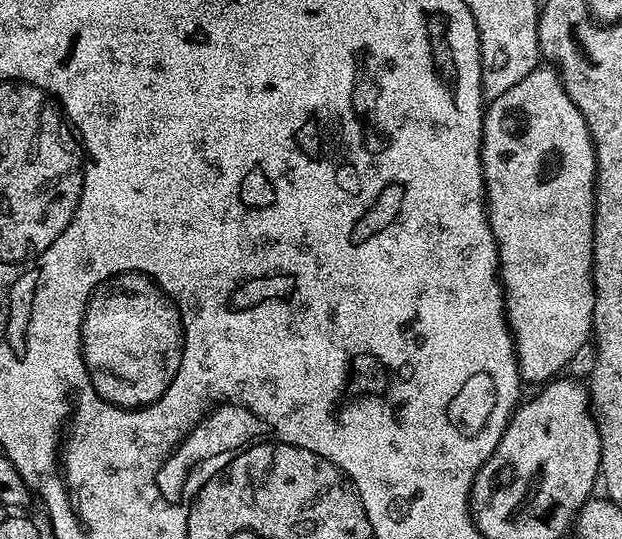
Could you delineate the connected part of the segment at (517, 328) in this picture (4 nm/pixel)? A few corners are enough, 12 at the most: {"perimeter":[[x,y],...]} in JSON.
{"perimeter":[[553,67],[485,109],[522,382],[590,340],[597,160]]}

